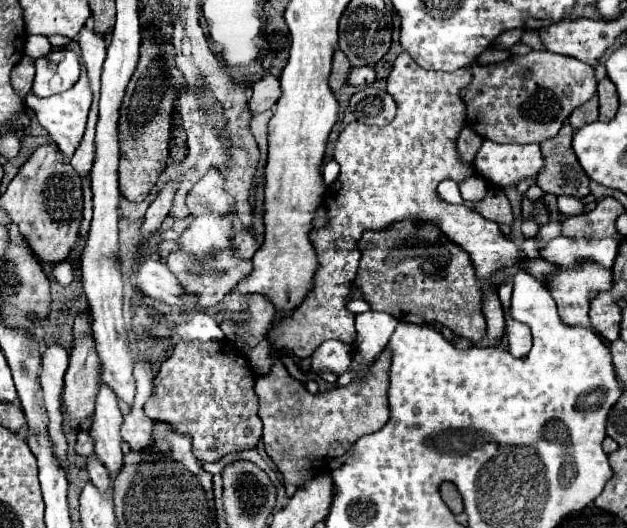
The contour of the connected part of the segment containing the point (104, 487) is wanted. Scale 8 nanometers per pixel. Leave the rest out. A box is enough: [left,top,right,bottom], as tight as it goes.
[88,455,112,491]

